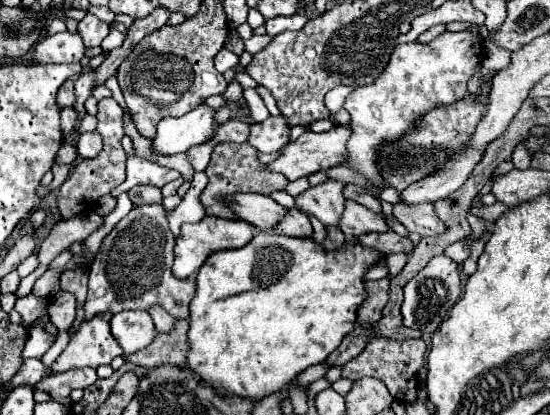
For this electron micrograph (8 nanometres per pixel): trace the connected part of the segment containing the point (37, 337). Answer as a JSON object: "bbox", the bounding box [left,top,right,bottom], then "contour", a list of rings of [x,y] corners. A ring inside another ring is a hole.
{"bbox":[21,317,53,359],"contour":[[[41,317],[41,319],[37,319],[35,329],[29,331],[29,339],[27,339],[25,349],[21,351],[21,359],[29,359],[29,357],[39,359],[39,357],[53,345],[53,341],[43,333],[43,325],[45,325],[47,321],[49,321],[49,317]]]}

